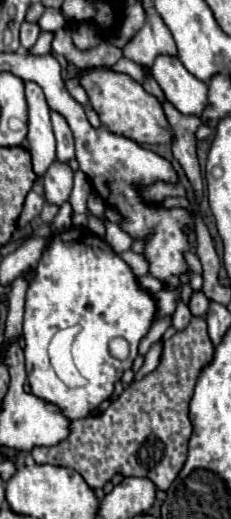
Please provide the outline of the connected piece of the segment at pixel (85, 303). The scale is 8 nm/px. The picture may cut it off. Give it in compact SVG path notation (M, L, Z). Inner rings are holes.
M67 229L63 233L57 233L51 237L47 249L43 251L43 257L37 265L37 277L29 283L29 291L27 291L27 301L25 301L25 321L23 321L23 341L25 341L25 367L27 367L27 381L31 385L31 391L45 399L55 403L57 407L61 407L63 415L69 419L83 419L87 417L93 409L99 407L101 401L109 399L115 391L115 383L121 379L123 371L129 369L133 365L133 359L137 357L137 345L143 339L143 335L149 331L153 319L155 319L155 301L153 297L141 289L137 285L135 275L131 273L129 265L103 241L99 239L95 233L91 233L89 229ZM71 325L79 325L79 337L77 337L77 347L75 347L75 361L77 361L77 369L81 371L81 375L87 379L87 385L79 387L79 389L71 389L67 387L61 379L57 379L51 363L49 363L49 355L47 355L47 347L51 337L65 327ZM113 337L123 337L129 341L131 345L131 353L125 361L119 361L115 357L111 357L107 345Z

